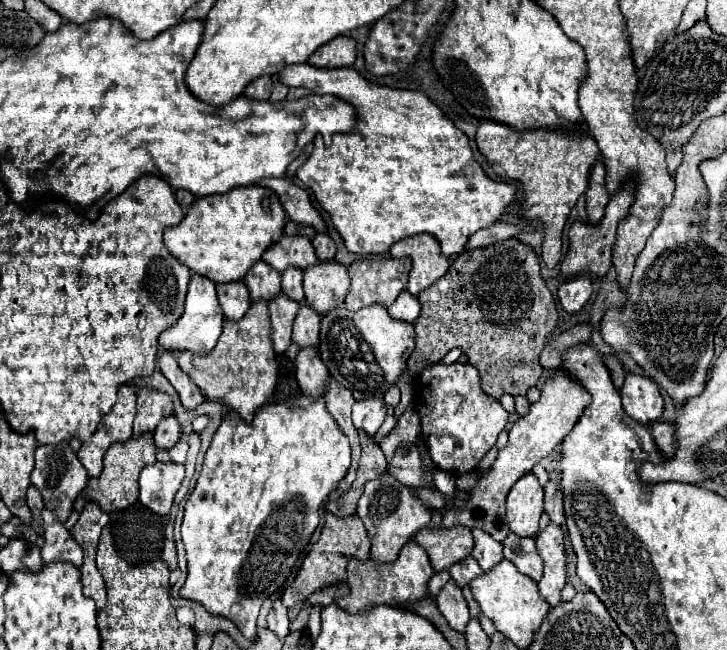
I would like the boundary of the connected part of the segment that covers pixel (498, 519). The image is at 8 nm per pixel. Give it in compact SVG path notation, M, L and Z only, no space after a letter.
M554 369L554 373L546 379L546 383L542 387L542 397L536 403L532 403L530 411L512 425L508 445L498 453L488 475L482 477L476 483L476 487L470 491L470 501L466 503L466 507L446 509L444 517L442 517L442 527L450 529L458 523L464 527L470 527L470 529L478 527L478 529L490 533L496 541L504 541L508 535L508 521L504 515L508 491L522 475L530 473L532 467L536 463L540 463L540 459L548 457L562 443L562 439L578 423L584 409L590 405L590 401L592 401L592 395L580 383L576 383L576 379L572 375L568 375L568 371Z

